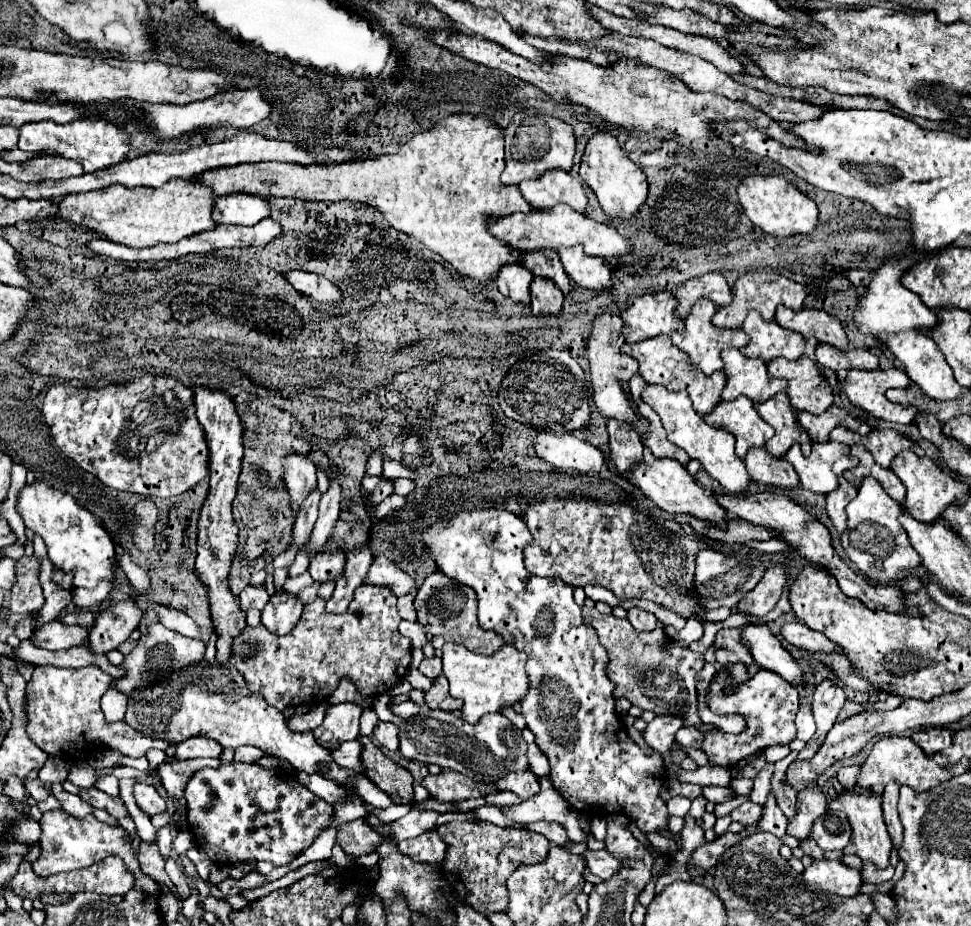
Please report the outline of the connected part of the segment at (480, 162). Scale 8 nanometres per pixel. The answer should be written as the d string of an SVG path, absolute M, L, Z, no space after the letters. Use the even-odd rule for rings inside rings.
M453 114L437 122L431 130L417 134L413 140L403 144L397 154L377 156L369 160L327 164L327 166L321 164L301 166L301 164L283 164L283 162L239 164L239 168L215 168L215 172L207 172L207 176L199 176L197 180L211 186L215 196L245 192L245 194L259 194L263 198L285 196L285 198L299 198L311 202L319 202L319 200L363 202L379 210L395 230L417 238L429 250L437 252L459 274L485 282L489 278L495 278L495 272L499 272L503 264L517 262L517 256L511 254L513 250L503 242L495 240L487 232L487 218L499 218L513 212L531 212L531 206L523 200L517 186L501 184L499 179L503 168L505 168L503 130L483 114Z

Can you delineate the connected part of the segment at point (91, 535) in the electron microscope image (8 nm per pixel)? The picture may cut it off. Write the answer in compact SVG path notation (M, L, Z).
M33 480L19 490L17 512L25 526L45 540L53 566L59 570L75 570L75 588L95 588L101 580L113 580L117 584L117 556L111 536L71 494L53 488L49 482Z

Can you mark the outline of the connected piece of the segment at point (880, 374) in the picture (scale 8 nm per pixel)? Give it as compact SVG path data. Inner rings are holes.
M899 368L849 370L845 380L845 394L853 406L869 412L875 418L895 424L911 424L919 410L913 406L893 404L885 398L885 390L907 388L909 384L911 380Z

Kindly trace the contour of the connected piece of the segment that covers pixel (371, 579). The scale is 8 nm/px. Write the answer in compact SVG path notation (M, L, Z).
M379 554L373 558L373 564L367 572L365 578L367 584L379 584L379 586L387 586L395 592L395 596L403 596L409 594L411 588L415 588L415 582L409 574L405 574L393 560L389 560L387 556Z

